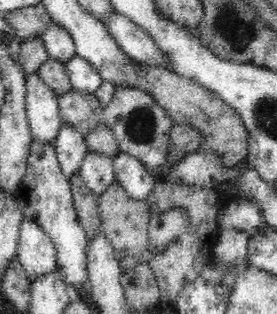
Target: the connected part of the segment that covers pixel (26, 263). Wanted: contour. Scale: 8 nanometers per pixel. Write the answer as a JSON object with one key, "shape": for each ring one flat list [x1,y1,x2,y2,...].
{"shape":[[28,217,22,219,18,235,16,258,28,275,30,282,56,271,57,252,50,237,38,223]]}

